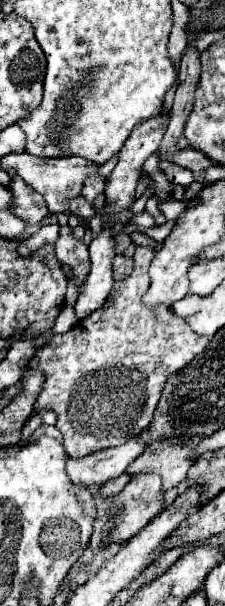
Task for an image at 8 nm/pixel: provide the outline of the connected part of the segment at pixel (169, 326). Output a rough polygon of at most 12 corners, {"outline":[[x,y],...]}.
{"outline":[[155,255],[29,361],[65,451],[119,447],[209,343],[139,299]]}

